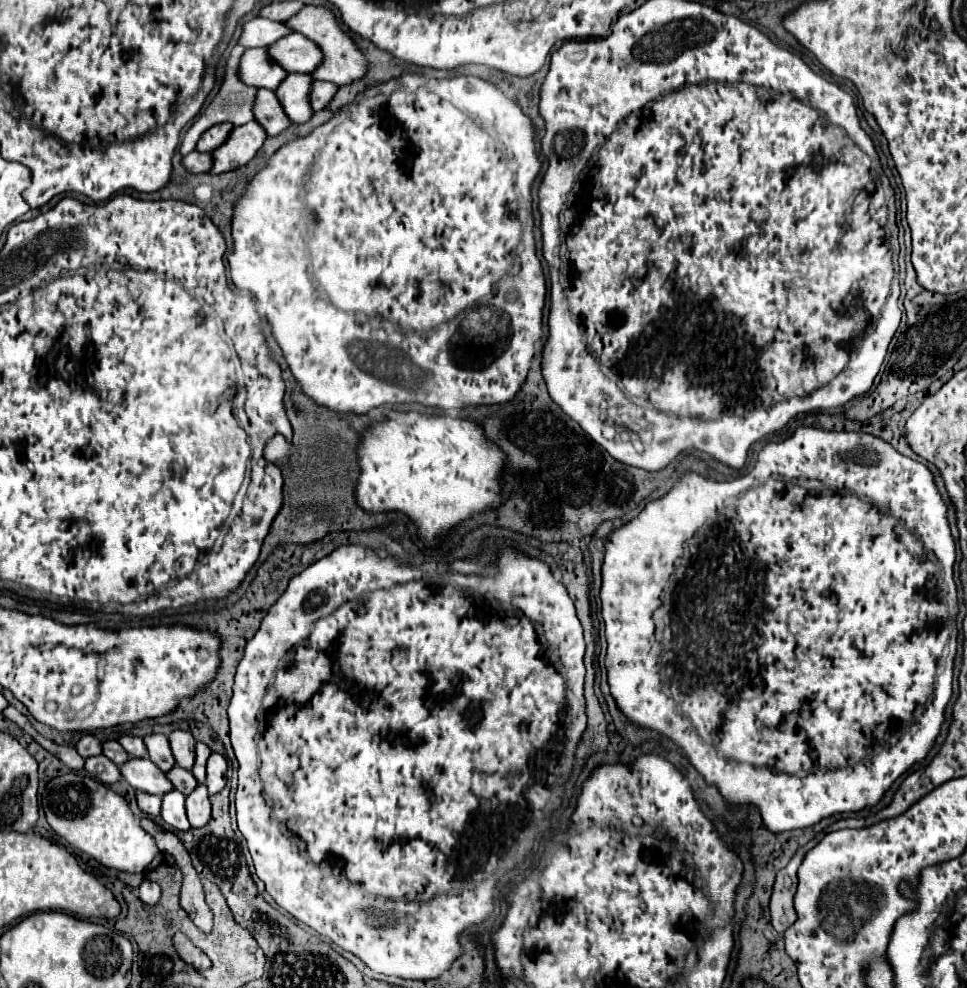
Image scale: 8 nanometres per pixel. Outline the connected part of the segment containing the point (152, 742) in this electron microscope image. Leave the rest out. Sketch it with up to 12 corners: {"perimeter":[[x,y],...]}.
{"perimeter":[[146,735],[148,757],[162,773],[172,771],[174,755],[166,735]]}

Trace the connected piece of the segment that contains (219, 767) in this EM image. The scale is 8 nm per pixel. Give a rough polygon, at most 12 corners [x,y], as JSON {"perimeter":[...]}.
{"perimeter":[[224,755],[208,759],[206,787],[214,795],[226,787]]}

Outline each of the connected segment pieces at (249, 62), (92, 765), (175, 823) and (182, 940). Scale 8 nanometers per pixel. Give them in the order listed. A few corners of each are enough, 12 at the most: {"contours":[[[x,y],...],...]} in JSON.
{"contours":[[[248,49],[238,79],[248,87],[276,89],[288,75],[266,49]],[[104,755],[86,759],[84,769],[104,785],[122,779],[120,769]],[[184,795],[162,797],[162,819],[176,831],[188,831]],[[174,937],[180,959],[194,969],[210,967],[210,959],[188,939]]]}

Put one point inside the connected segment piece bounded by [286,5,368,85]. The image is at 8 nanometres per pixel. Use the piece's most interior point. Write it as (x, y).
(343, 62)

